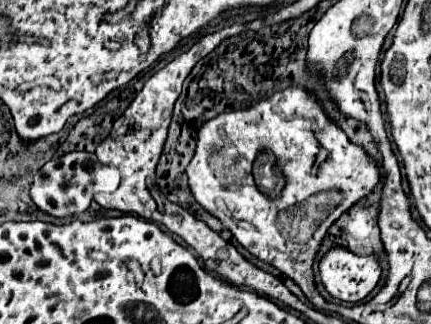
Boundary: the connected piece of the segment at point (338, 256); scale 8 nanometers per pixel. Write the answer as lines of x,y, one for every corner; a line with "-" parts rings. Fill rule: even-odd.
332,247
318,263
324,289
348,303
362,301
378,283
380,267
376,257
360,257
344,247

